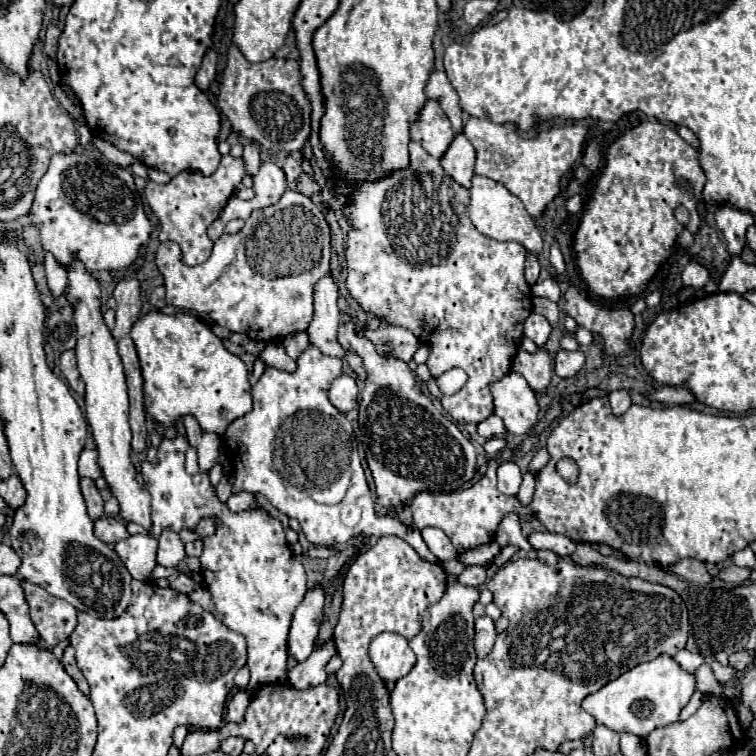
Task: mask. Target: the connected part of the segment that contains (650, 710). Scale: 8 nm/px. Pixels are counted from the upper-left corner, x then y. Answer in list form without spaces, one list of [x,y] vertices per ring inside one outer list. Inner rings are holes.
[[[657,656],[655,660],[639,664],[617,680],[605,684],[601,690],[587,696],[581,706],[597,720],[597,724],[615,732],[625,730],[645,738],[655,728],[677,722],[679,712],[687,706],[695,688],[695,674],[683,670],[671,656]]]

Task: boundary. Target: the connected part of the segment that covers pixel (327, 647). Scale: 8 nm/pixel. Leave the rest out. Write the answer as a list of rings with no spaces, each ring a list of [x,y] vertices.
[[[327,640],[321,646],[317,646],[305,662],[299,662],[294,668],[287,670],[287,681],[290,682],[290,686],[297,690],[305,690],[305,688],[323,684],[327,678],[327,672],[323,672],[323,670],[327,666],[329,658],[335,654],[337,654],[337,650],[335,650],[333,640]]]

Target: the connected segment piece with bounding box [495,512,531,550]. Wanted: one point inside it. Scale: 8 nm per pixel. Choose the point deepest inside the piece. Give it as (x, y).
(508, 532)

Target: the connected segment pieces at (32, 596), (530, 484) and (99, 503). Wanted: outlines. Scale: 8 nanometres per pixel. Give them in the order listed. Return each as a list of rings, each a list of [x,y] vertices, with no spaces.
[[[21,580],[21,584],[27,596],[27,602],[31,606],[31,618],[41,638],[49,646],[55,646],[61,640],[69,638],[77,624],[77,610],[69,602],[47,594],[43,588],[31,582]]]
[[[525,472],[525,474],[523,474],[521,488],[519,488],[519,494],[517,494],[519,502],[521,502],[521,504],[529,504],[531,498],[533,498],[533,490],[535,490],[535,476],[529,474],[529,472]]]
[[[81,478],[81,492],[85,496],[87,502],[87,512],[91,516],[91,520],[97,520],[103,516],[103,496],[101,492],[95,488],[95,482],[91,478]]]

